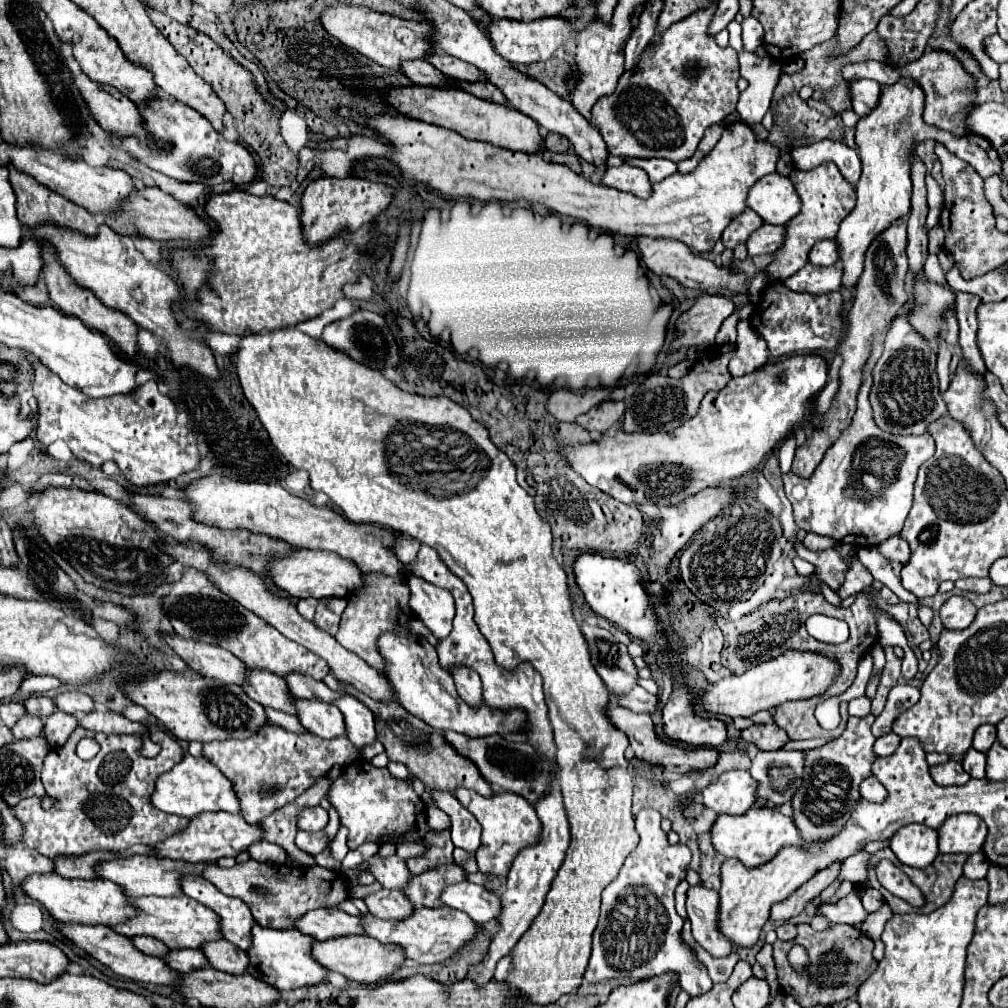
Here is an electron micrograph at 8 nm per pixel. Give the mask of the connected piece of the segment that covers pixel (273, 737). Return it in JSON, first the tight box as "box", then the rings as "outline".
{"box":[203,723,357,825],"outline":[[[265,723],[259,733],[245,741],[225,739],[203,745],[203,757],[219,767],[233,783],[233,791],[241,805],[239,813],[249,825],[259,823],[263,817],[291,803],[333,765],[349,765],[357,755],[357,747],[347,737],[321,739],[311,733],[291,733],[273,723]]]}

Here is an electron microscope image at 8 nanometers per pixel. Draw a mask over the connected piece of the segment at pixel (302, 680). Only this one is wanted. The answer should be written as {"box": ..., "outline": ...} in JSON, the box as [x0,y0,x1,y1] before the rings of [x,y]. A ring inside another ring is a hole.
{"box":[285,673,345,701],"outline":[[[287,673],[285,675],[285,683],[289,687],[289,691],[295,695],[295,697],[303,697],[303,699],[309,699],[309,697],[319,697],[321,701],[335,701],[335,697],[341,697],[345,695],[343,689],[341,691],[331,691],[323,681],[317,681],[313,677],[307,677],[307,675],[301,675],[301,673]]]}

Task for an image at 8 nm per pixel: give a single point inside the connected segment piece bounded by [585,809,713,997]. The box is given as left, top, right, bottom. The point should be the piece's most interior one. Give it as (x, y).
(638, 935)

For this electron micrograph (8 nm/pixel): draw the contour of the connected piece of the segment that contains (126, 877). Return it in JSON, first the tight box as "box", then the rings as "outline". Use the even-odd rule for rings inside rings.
{"box":[95,855,205,897],"outline":[[[131,855],[131,857],[117,857],[117,859],[109,859],[109,861],[101,861],[99,865],[95,865],[95,875],[99,879],[107,879],[113,881],[115,885],[119,885],[123,889],[123,893],[127,893],[129,897],[139,897],[139,895],[181,895],[179,893],[179,873],[201,873],[205,865],[187,865],[185,861],[175,861],[175,859],[159,859],[153,855]]]}

